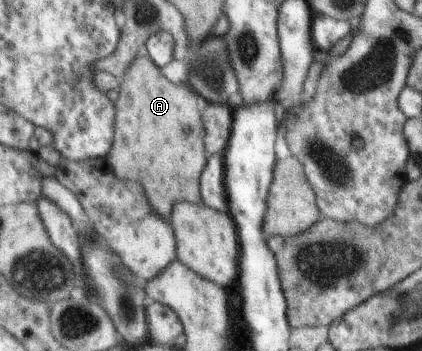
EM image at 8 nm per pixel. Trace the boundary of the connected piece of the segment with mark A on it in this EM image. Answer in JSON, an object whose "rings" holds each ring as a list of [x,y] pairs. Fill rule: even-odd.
{"rings":[[[137,55],[127,69],[120,84],[119,100],[115,102],[115,142],[107,156],[119,178],[139,178],[151,196],[151,206],[155,212],[169,219],[174,204],[187,200],[197,204],[202,200],[200,182],[208,156],[206,149],[206,125],[201,112],[205,98],[187,83],[175,84],[163,74],[163,70],[150,57]]]}

